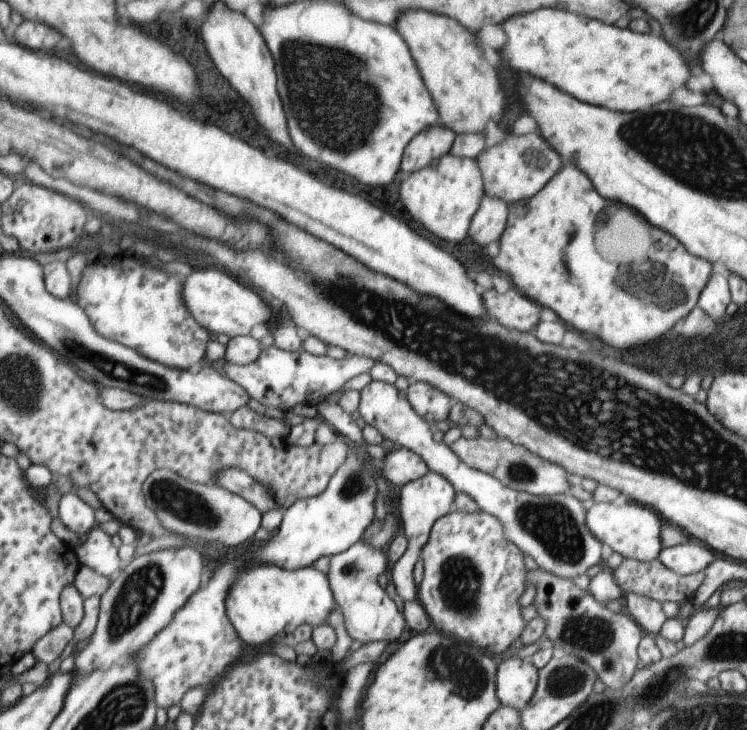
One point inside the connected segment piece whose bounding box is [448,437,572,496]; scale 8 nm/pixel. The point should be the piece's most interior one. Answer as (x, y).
(516, 467)

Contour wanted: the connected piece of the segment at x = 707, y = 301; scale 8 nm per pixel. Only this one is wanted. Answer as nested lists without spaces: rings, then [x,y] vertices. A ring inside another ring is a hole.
[[[715,264],[711,280],[699,296],[699,307],[714,321],[724,316],[726,306],[731,302],[730,275],[724,264]]]

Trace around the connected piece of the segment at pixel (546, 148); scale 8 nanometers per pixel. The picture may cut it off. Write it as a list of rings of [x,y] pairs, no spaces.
[[[507,129],[505,138],[492,147],[485,147],[476,160],[482,169],[486,196],[500,198],[508,205],[531,199],[554,178],[562,168],[562,156],[540,134],[518,136]]]

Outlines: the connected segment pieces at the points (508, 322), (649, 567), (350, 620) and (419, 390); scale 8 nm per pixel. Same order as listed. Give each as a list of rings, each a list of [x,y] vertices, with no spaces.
[[[514,286],[503,294],[493,288],[485,290],[484,304],[488,304],[488,314],[496,322],[520,332],[532,332],[540,322],[540,304],[514,290]]]
[[[624,558],[616,569],[611,570],[611,573],[614,575],[614,580],[620,586],[624,596],[646,596],[646,598],[651,598],[661,603],[668,602],[669,600],[672,602],[692,600],[696,590],[704,582],[705,577],[704,571],[697,572],[696,574],[680,575],[668,568],[659,559],[652,560],[652,562],[640,562]]]
[[[368,540],[360,541],[360,544],[354,543],[347,551],[331,556],[332,568],[328,576],[331,577],[336,606],[342,610],[344,626],[352,640],[363,643],[394,641],[402,634],[407,622],[402,610],[398,610],[394,600],[378,584],[381,572],[390,571],[387,552],[372,548]]]
[[[413,381],[405,390],[408,392],[411,404],[415,411],[419,413],[424,420],[432,421],[437,424],[442,420],[449,420],[450,414],[450,396],[448,393],[422,381]]]

